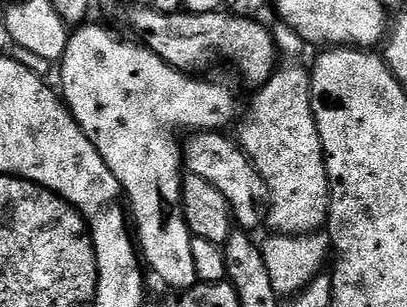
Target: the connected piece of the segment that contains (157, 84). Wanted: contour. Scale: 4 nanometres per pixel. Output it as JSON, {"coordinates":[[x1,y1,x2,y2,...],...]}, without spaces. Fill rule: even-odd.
{"coordinates":[[84,24,70,35,59,66,63,66,59,70,59,82,63,85,61,97,75,123,83,129,93,148,97,148,101,160,105,160,109,172,113,172,121,184,146,269,150,273,152,270,163,282,198,283,197,268,193,265,193,235,183,218,183,152,175,133,178,130,219,132,227,128,223,126,236,121,235,94,219,82,206,82,203,79,206,77,192,76,173,68,138,41,126,42,103,26,91,25]]}

